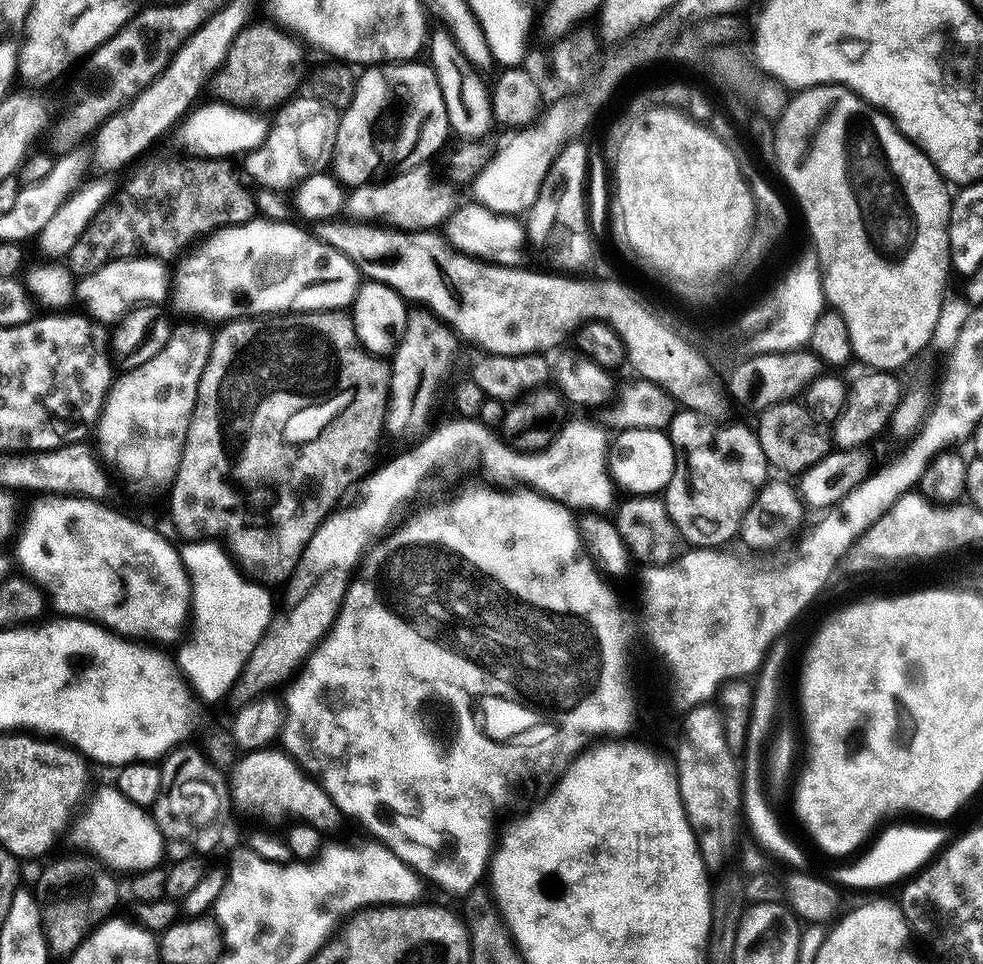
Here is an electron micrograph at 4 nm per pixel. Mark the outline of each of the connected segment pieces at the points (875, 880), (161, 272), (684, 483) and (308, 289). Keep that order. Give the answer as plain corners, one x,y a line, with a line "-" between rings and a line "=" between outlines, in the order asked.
892,826
884,832
882,830
877,835
878,840
853,866
846,866
835,872
833,881
837,885
842,884
850,888
880,888
911,877
927,865
945,843
944,834
938,829
941,827
926,826
=
133,256
131,260
109,260
98,270
94,270
88,276
81,276
76,288
77,295
80,294
80,300
84,303
83,311
95,320
99,320
106,326
115,325
123,321
124,317
134,308
141,306
157,306
164,299
168,300
170,296
170,268
165,261
156,259
155,256
=
687,410
673,411
666,431
674,446
676,465
662,499
679,539
693,548
723,549
731,540
737,539
746,510
750,510
754,498
770,479
770,465
759,445
757,433
744,424
715,424
707,415
=
253,218
239,226
216,229
199,245
201,248
194,256
185,255
179,261
180,269
177,272
175,269
172,300
175,300
177,310
185,312
188,315
185,317
188,318
227,322
269,314
335,312
347,309
362,283
360,269
353,260
346,258
346,254
334,250
334,246
326,246
311,231
298,228
292,223

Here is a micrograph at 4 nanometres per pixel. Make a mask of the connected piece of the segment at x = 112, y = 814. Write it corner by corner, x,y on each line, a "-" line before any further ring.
114,786
102,789
92,802
87,803
87,808
78,818
84,831
84,844
88,847
85,849
106,868
117,873
135,874
161,867
166,856
164,839
149,809
130,802

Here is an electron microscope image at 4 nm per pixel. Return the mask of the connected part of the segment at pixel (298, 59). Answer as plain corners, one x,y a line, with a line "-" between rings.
249,23
248,27
238,34
238,38
234,38
224,59
223,67
216,72
214,77
215,99
226,104
233,104
235,108
268,110
264,108
272,108
275,104
277,106
283,105
297,95
296,87
299,86
300,79
304,76
304,51
306,48
295,35
289,34
275,23
256,23

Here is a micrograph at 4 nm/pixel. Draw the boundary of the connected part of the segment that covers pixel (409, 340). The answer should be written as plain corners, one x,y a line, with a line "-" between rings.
409,311
402,342
390,357
388,404
384,410
383,431
392,440
416,442
429,431
428,419
436,408
436,395
452,368
452,355
458,338
446,324
433,318
427,311

